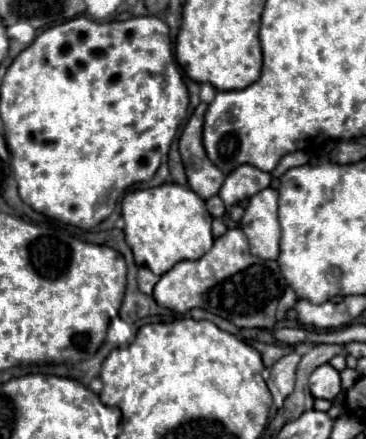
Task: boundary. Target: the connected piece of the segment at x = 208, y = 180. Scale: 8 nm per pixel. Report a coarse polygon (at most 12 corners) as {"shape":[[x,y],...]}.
{"shape":[[201,102],[179,140],[189,188],[203,200],[215,196],[225,174],[203,148]]}

